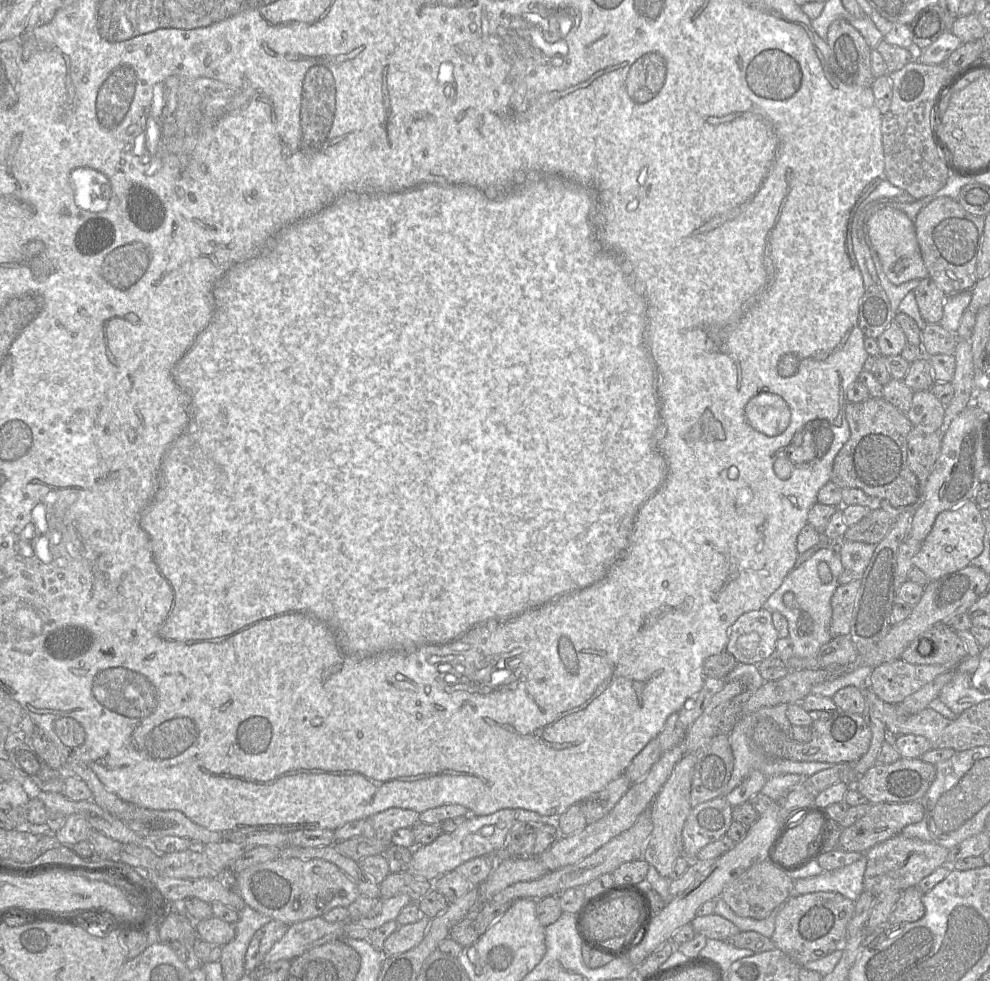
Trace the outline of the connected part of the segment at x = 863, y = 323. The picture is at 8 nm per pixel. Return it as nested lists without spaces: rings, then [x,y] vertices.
[[[881,285],[867,288],[859,301],[858,311],[858,325],[864,336],[877,339],[894,317],[889,298]]]

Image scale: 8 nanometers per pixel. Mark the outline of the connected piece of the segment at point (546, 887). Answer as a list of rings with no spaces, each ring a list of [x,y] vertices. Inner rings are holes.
[[[651,805],[637,818],[636,822],[628,830],[622,832],[618,836],[611,839],[608,843],[600,847],[594,853],[584,858],[583,860],[559,868],[555,871],[549,871],[543,877],[532,880],[517,882],[504,890],[495,894],[489,901],[495,903],[514,902],[521,898],[532,898],[534,900],[541,900],[545,897],[558,895],[569,888],[585,887],[591,881],[602,874],[612,873],[620,865],[625,862],[644,859],[644,851],[646,849],[646,842],[653,830],[653,822],[651,817]]]

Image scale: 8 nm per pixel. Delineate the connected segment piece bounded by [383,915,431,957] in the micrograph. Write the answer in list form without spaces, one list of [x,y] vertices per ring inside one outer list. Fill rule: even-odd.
[[[421,915],[414,923],[399,925],[384,943],[385,957],[404,953],[416,947],[423,940],[430,921],[430,918]]]

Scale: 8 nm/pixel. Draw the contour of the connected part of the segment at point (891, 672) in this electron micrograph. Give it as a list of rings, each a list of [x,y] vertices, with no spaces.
[[[895,659],[873,668],[869,687],[882,701],[898,705],[937,676],[956,666],[910,664]]]

